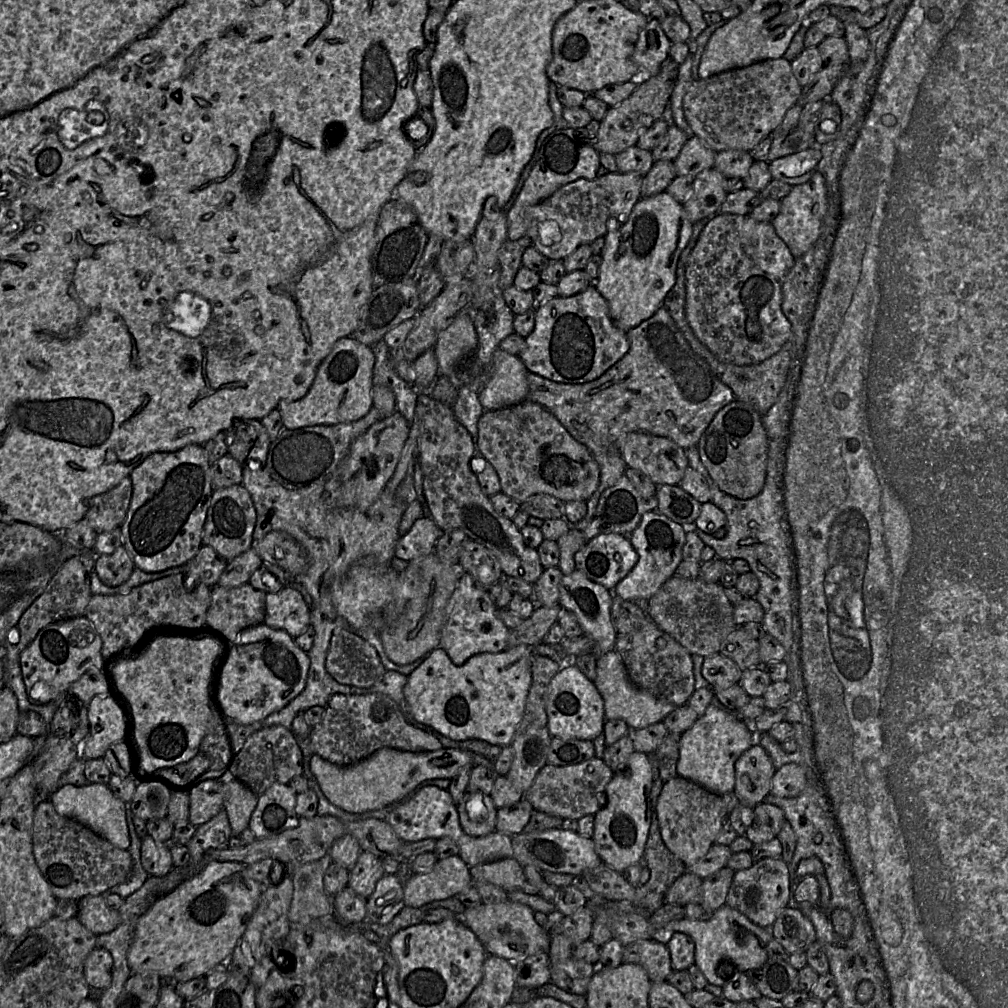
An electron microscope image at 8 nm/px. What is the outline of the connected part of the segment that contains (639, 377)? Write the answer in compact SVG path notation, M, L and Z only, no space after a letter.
M664 306L651 317L627 332L629 349L624 356L598 378L582 383L568 384L551 381L528 372L527 400L538 403L551 412L567 432L592 453L600 468L596 491L587 500L587 514L572 527L583 531L593 520L599 498L604 490L614 486L625 475L627 465L621 454L621 440L630 432L645 432L668 438L682 449L696 447L701 435L724 406L735 400L732 390L711 370L708 363L697 355L675 324Z

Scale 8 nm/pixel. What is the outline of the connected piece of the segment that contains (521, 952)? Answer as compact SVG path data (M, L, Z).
M506 900L506 901L498 902L498 903L481 903L475 907L465 908L463 914L456 914L456 915L460 916L460 920L474 932L474 934L477 936L477 938L480 940L480 942L484 946L487 954L489 954L489 955L496 955L496 956L505 958L511 962L518 962L520 960L525 959L526 957L528 957L530 955L533 955L533 954L536 954L539 952L549 953L551 936L548 935L548 933L542 926L540 926L539 924L536 923L536 921L534 920L534 916L533 916L534 910L531 907L529 907L528 905L518 903L515 901L511 901L511 900Z

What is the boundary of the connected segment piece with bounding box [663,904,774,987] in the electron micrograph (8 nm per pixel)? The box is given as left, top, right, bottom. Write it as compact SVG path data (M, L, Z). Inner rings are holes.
M727 904L721 906L714 911L709 918L703 920L693 920L683 918L677 921L671 921L663 929L666 934L673 932L683 932L694 940L695 943L695 964L702 971L708 983L723 987L728 979L723 969L725 976L720 975L716 969L722 960L731 961L734 968L729 972L739 970L747 972L752 969L761 967L767 960L767 944L774 938L771 933L771 928L761 927L744 914L731 908Z

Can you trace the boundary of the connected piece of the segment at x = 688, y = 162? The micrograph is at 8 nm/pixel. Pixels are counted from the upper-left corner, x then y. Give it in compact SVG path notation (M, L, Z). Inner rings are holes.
M697 136L689 137L673 161L676 176L695 177L702 171L713 168L716 153Z

